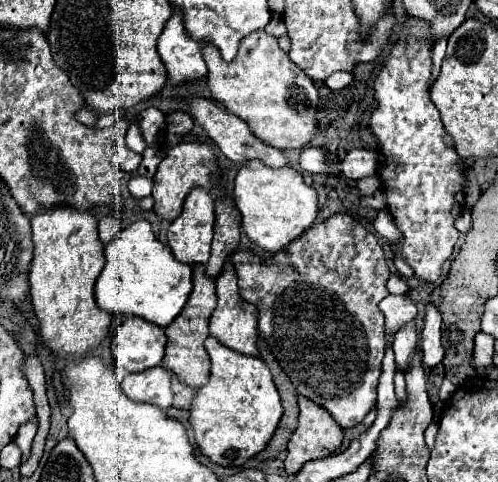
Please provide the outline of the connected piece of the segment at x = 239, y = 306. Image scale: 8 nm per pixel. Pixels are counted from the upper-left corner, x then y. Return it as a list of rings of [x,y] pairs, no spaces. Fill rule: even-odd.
[[[230,260],[226,262],[222,274],[216,278],[216,296],[218,296],[218,304],[216,304],[216,310],[212,312],[212,318],[210,318],[210,336],[214,336],[220,344],[236,350],[236,352],[242,352],[246,356],[260,356],[260,350],[256,346],[256,340],[258,340],[258,330],[256,330],[256,324],[258,324],[258,312],[252,304],[244,302],[238,294],[238,284],[236,284],[236,272],[234,272],[234,266],[230,264]]]

